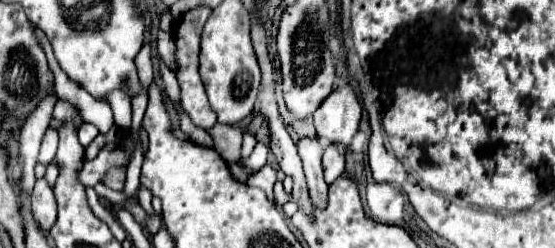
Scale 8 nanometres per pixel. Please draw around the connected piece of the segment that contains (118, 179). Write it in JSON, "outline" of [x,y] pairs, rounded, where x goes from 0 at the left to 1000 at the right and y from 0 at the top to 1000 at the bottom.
{"outline":[[[211,681],[211,690],[196,690],[196,706],[186,722],[186,738],[207,770],[222,762],[225,738],[225,681]]]}

